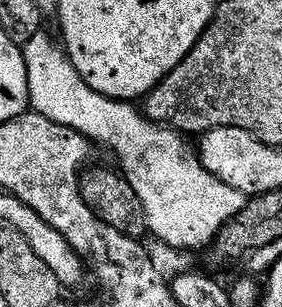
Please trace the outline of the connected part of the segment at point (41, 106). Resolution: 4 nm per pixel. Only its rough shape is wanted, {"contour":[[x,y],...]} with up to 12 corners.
{"contour":[[41,32],[35,113],[112,150],[168,246],[207,247],[246,196],[185,135],[107,98]]}

